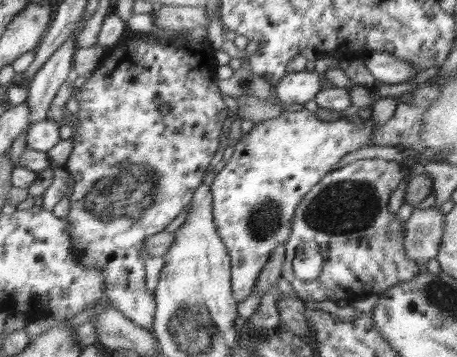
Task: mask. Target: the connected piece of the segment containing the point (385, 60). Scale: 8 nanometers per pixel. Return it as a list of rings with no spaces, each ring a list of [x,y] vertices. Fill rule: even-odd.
[[[388,53],[365,56],[367,70],[381,83],[397,84],[413,79],[421,70]]]

